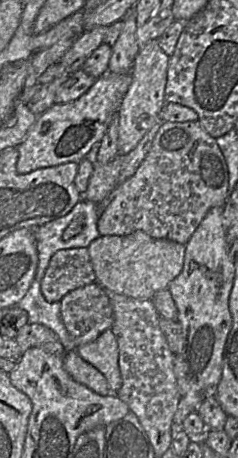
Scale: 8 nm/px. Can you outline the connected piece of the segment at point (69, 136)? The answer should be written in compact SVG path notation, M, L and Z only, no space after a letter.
M129 72L106 73L95 79L89 90L78 99L68 103L54 103L44 113L38 115L26 137L17 146L19 152L17 172L27 174L40 168L69 162L79 163L85 159L92 146L99 143L105 135L131 81Z

